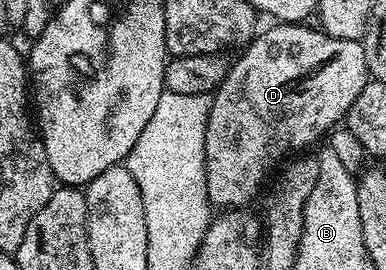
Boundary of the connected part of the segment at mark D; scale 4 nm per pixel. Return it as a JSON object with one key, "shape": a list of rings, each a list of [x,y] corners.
{"shape":[[[278,22],[276,25],[277,27],[269,27],[260,32],[252,41],[247,44],[247,46],[240,52],[241,55],[236,60],[235,58],[232,60],[229,72],[225,75],[225,80],[217,86],[217,90],[213,92],[213,104],[211,105],[211,109],[209,110],[209,116],[207,117],[207,133],[205,134],[205,172],[207,173],[207,193],[209,194],[209,201],[210,204],[214,208],[217,209],[241,209],[244,208],[246,205],[249,205],[249,202],[252,201],[253,198],[257,195],[257,190],[261,187],[261,182],[265,179],[265,174],[268,173],[269,167],[273,167],[276,165],[277,162],[280,164],[282,160],[286,157],[292,156],[294,153],[300,152],[302,149],[309,149],[313,142],[316,141],[317,138],[328,136],[329,132],[333,130],[334,127],[338,126],[344,120],[345,114],[351,109],[351,105],[355,101],[355,97],[359,97],[359,93],[363,93],[363,89],[365,88],[367,80],[370,78],[369,70],[367,69],[367,61],[365,60],[365,45],[364,42],[358,41],[356,39],[344,39],[343,37],[331,37],[328,35],[326,31],[318,29],[316,26],[313,27],[305,27],[309,25],[302,25],[301,23],[283,23]]]}

